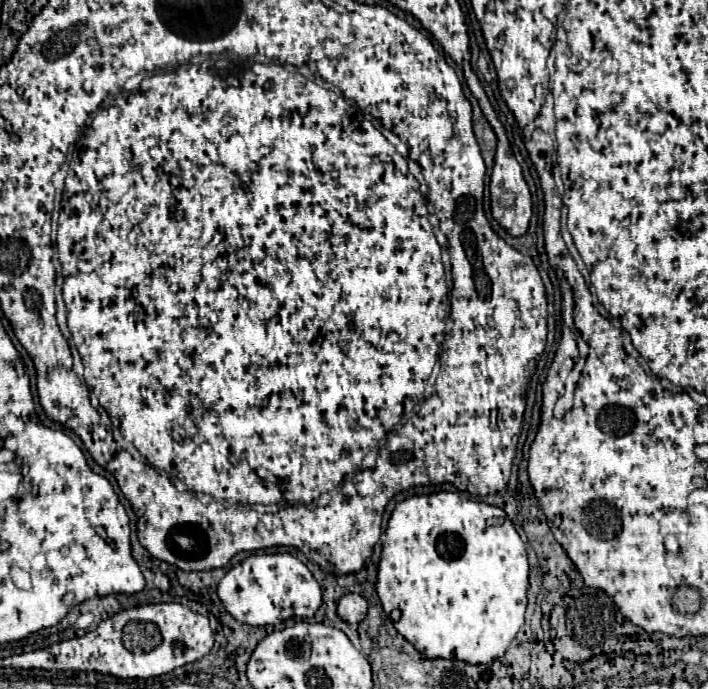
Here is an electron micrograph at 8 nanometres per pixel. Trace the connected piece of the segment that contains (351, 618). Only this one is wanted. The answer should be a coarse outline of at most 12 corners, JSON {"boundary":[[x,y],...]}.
{"boundary":[[345,594],[337,614],[349,624],[367,616],[367,600],[359,594]]}

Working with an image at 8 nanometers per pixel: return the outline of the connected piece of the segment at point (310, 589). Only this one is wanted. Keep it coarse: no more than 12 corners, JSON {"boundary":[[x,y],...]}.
{"boundary":[[289,552],[253,554],[217,586],[247,626],[313,618],[321,588]]}

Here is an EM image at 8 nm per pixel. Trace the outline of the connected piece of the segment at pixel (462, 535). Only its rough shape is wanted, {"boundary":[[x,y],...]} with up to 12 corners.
{"boundary":[[457,492],[389,518],[385,614],[421,656],[491,664],[525,624],[529,562]]}

